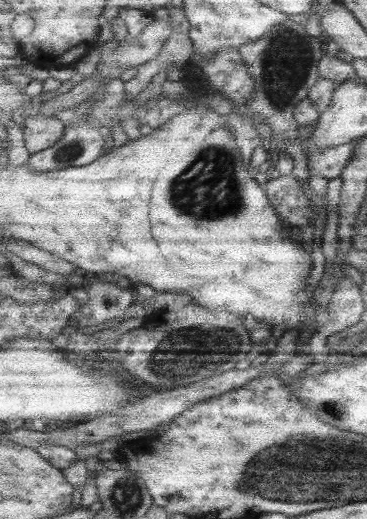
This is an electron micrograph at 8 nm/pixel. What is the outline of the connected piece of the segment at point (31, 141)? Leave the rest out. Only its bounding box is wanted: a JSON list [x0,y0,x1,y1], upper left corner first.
[24,110,67,154]

